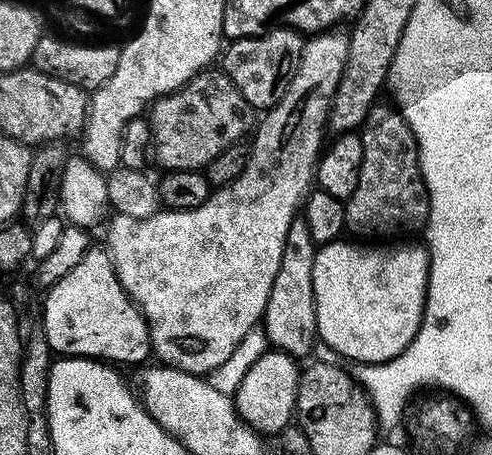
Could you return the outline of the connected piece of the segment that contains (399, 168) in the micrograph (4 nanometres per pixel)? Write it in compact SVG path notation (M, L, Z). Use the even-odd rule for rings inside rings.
M391 104L372 106L361 130L366 138L361 160L361 180L357 180L353 196L345 199L346 229L355 233L352 235L362 236L367 240L387 240L390 239L387 238L390 234L422 231L431 211L431 201L419 167L419 145L415 142L415 133L398 109Z

